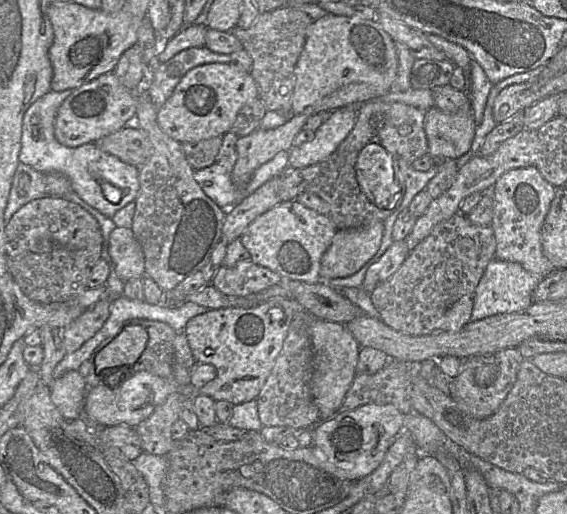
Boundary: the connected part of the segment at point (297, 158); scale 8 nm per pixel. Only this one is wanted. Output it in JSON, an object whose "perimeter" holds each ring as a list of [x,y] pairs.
{"perimeter":[[[344,106],[328,113],[313,140],[290,149],[288,166],[306,168],[329,157],[351,132],[355,121],[356,106]]]}

